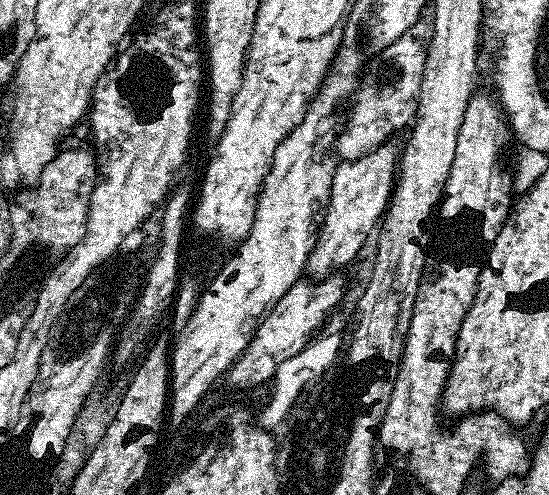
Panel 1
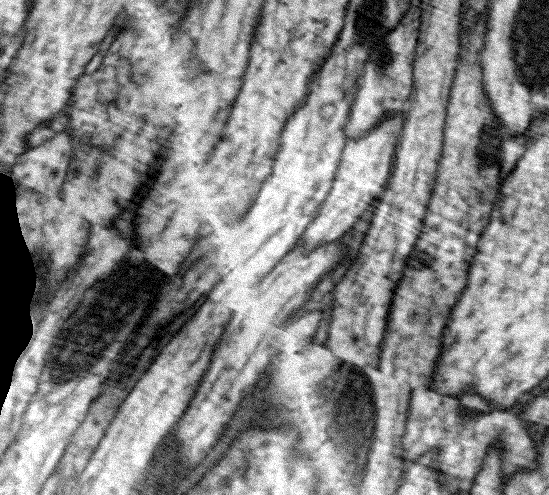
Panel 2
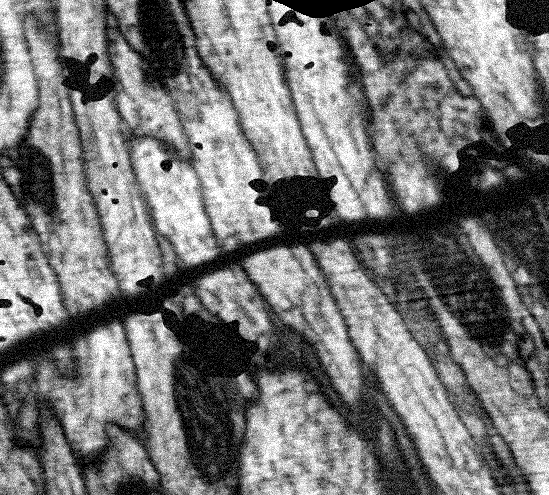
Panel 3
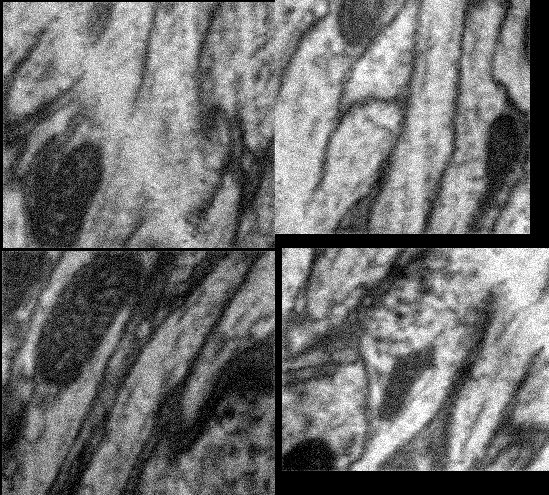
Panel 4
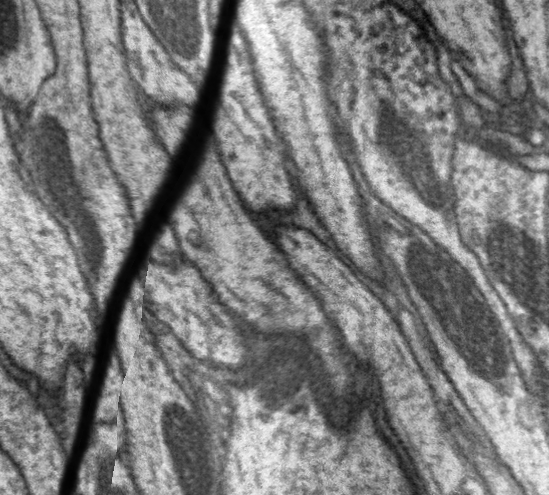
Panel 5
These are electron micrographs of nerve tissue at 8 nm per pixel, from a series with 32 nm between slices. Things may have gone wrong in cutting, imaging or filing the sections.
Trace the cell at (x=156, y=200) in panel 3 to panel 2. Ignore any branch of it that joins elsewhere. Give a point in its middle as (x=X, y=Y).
(x=363, y=172)

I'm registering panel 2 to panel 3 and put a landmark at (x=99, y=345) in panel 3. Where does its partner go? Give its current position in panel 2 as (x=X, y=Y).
(x=411, y=363)

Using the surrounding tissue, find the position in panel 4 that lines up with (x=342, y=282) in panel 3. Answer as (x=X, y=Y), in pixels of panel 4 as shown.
(x=206, y=311)

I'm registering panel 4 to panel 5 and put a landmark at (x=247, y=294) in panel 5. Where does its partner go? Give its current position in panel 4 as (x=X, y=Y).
(x=11, y=40)

